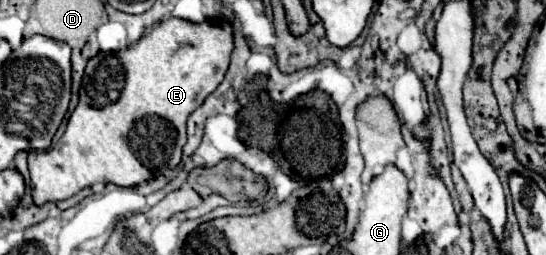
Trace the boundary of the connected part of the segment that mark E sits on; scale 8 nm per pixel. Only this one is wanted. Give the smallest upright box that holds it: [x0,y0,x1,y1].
[29,16,233,204]

